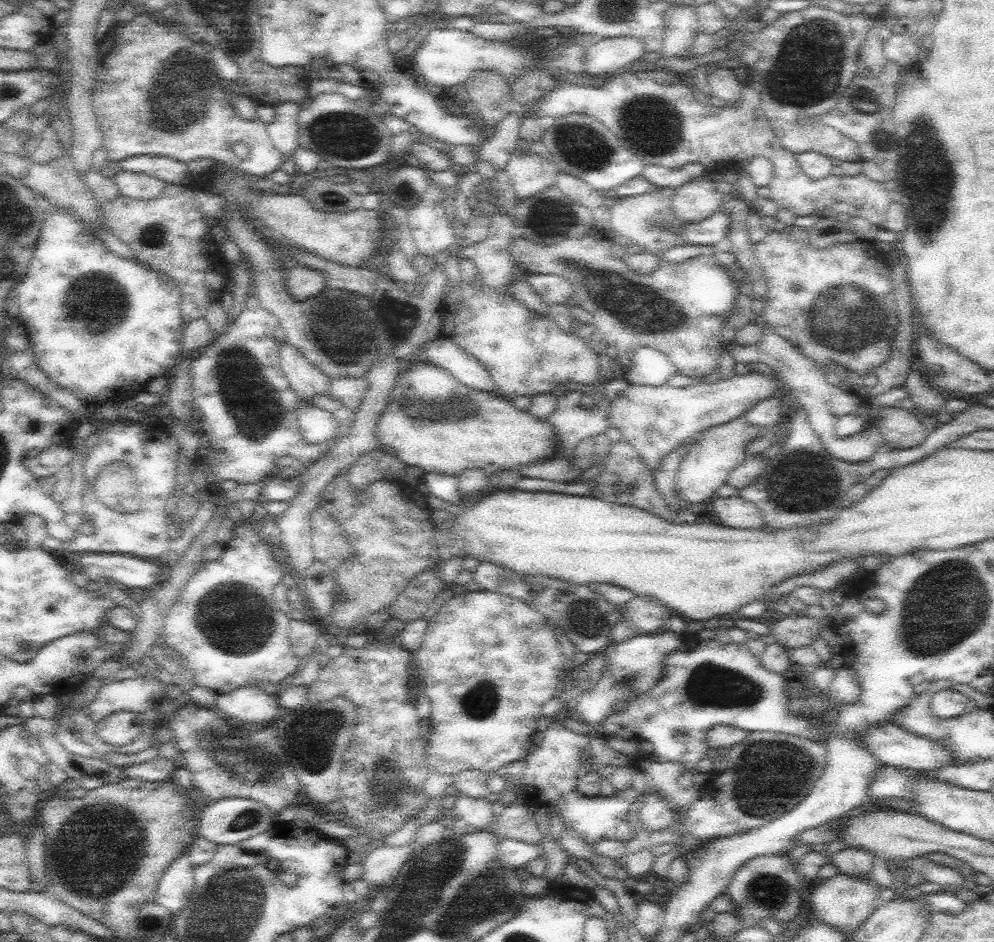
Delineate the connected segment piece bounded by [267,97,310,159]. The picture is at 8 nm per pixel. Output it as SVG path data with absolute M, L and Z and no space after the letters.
M304 98L300 103L284 102L276 110L276 119L268 124L268 133L274 146L281 150L285 159L290 159L299 146L298 142L298 112L310 103L310 98Z

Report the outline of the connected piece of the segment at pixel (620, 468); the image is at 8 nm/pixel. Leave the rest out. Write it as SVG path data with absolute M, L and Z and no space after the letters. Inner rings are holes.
M624 439L619 440L612 444L609 454L603 460L605 467L602 475L595 478L596 486L593 487L591 494L593 497L616 504L635 506L668 522L677 521L678 516L670 512L671 508L657 489L654 473L646 466L635 446Z

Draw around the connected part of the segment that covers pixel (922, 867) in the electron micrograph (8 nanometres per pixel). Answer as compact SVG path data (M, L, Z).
M924 856L912 858L912 860L908 861L908 864L910 864L910 868L921 872L922 876L927 880L926 882L940 884L952 890L964 887L964 877L958 868L934 864Z

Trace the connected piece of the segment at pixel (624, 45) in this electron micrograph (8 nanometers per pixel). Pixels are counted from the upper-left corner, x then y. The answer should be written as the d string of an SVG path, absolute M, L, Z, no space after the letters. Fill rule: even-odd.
M633 36L603 38L587 48L584 57L586 74L610 73L638 60L645 52L645 44Z

